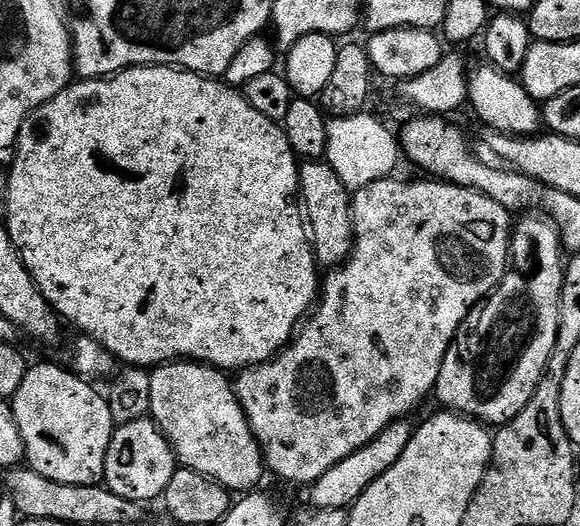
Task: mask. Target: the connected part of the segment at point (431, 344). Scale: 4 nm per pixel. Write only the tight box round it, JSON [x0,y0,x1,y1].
[234,177,512,485]

